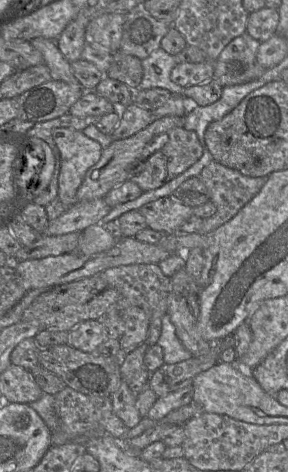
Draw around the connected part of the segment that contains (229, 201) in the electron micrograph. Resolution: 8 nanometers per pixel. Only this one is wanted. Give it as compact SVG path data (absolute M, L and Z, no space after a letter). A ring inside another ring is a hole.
M214 160L202 169L200 177L217 209L212 217L203 219L200 229L203 234L214 231L233 218L266 183L266 177L246 176Z

